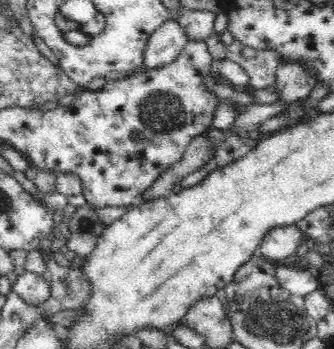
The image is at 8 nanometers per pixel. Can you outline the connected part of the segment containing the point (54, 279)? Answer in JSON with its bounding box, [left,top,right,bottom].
[43,259,92,316]

